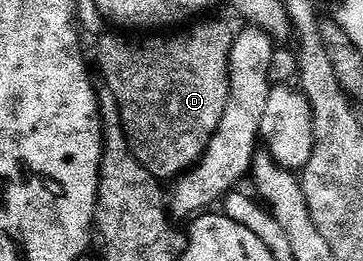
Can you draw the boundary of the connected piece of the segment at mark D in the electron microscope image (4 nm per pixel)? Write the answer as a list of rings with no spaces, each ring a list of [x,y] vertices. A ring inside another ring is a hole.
[[[205,21],[202,25],[197,25],[194,29],[187,30],[186,33],[173,31],[168,35],[122,35],[117,31],[109,32],[113,33],[109,33],[106,37],[101,37],[97,41],[97,65],[101,68],[102,79],[105,80],[102,81],[104,88],[109,89],[111,95],[115,95],[115,99],[119,103],[121,126],[127,135],[127,143],[131,147],[135,159],[139,159],[139,163],[143,167],[147,167],[149,174],[158,179],[166,179],[165,177],[176,179],[182,173],[188,173],[207,151],[207,147],[223,119],[223,111],[229,102],[229,60],[231,59],[231,47],[233,46],[235,29],[232,29],[229,25],[224,25],[221,21]]]

